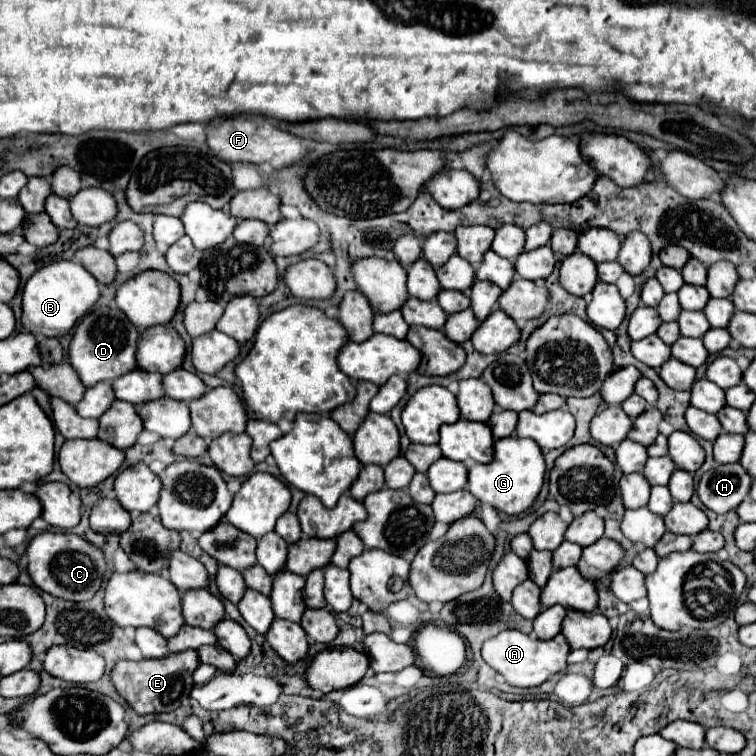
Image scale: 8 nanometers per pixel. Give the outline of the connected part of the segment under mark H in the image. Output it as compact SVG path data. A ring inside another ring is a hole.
M716 464L702 476L698 496L708 510L726 514L740 506L740 502L748 496L750 486L752 480L740 464Z

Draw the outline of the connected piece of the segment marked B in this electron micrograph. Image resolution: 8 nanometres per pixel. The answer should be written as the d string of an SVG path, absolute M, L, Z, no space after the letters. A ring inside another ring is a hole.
M62 260L40 268L24 286L22 294L22 326L38 338L60 338L68 334L76 322L100 298L98 280L80 266L80 262Z

